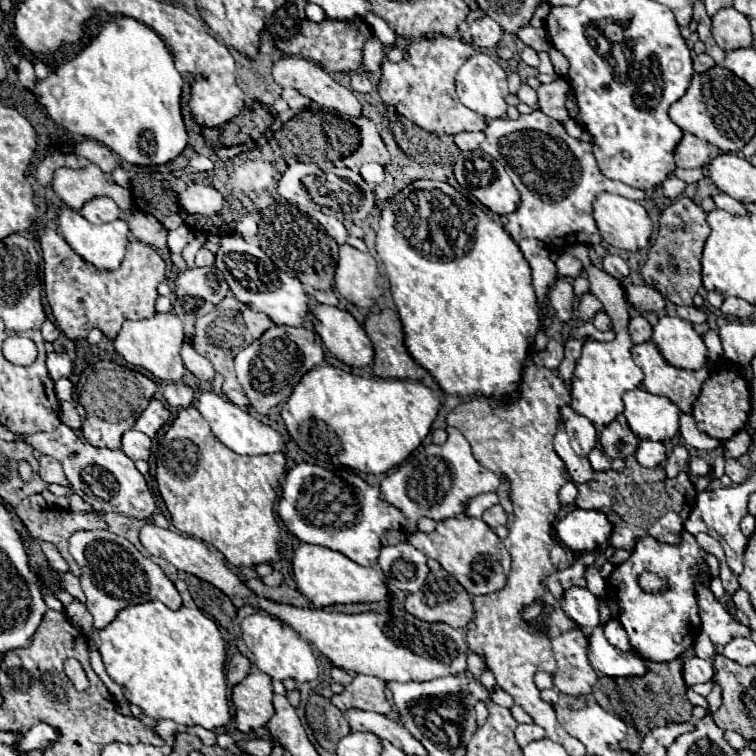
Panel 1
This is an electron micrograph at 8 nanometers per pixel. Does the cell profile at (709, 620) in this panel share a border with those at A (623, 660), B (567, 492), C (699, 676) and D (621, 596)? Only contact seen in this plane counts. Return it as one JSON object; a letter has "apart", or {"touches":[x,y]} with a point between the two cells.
{"A":"apart","B":"apart","C":"apart","D":{"touches":[697,595]}}

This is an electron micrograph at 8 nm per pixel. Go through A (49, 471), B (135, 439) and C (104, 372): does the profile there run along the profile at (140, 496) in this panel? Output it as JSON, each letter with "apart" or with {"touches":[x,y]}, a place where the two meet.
{"A":{"touches":[60,464]},"B":{"touches":[126,455]},"C":{"touches":[96,446]}}

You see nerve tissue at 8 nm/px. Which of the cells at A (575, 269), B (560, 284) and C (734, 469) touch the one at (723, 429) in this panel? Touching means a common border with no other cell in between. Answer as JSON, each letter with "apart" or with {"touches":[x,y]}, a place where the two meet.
{"A":"apart","B":"apart","C":"apart"}

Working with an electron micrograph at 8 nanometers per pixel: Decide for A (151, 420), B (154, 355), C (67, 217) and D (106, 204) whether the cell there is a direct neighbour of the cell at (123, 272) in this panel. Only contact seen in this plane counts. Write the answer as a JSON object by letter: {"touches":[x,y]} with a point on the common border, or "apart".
{"A":"apart","B":{"touches":[132,319]},"C":{"touches":[87,260]},"D":"apart"}

